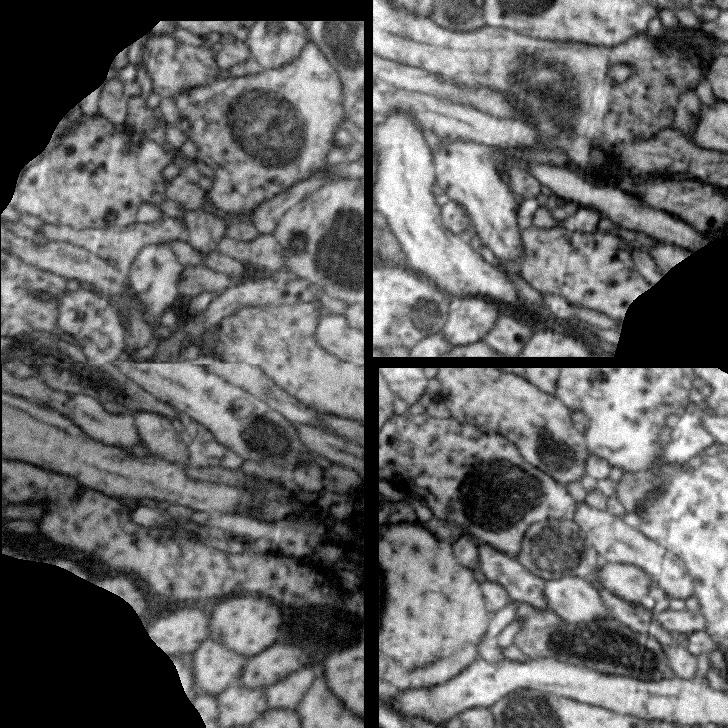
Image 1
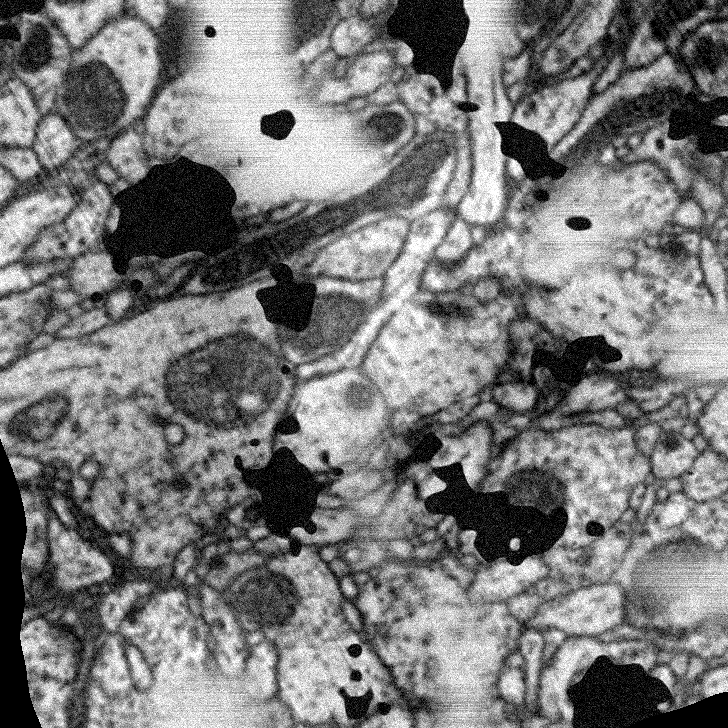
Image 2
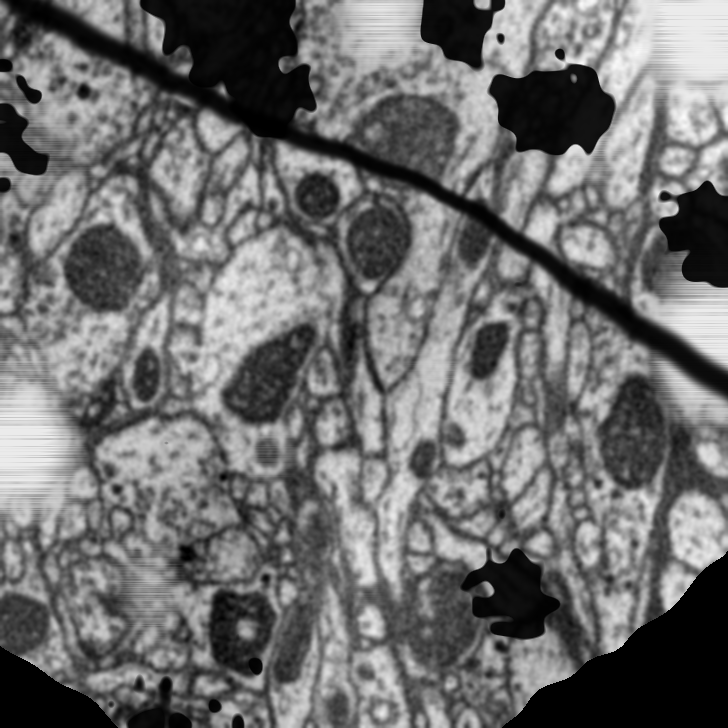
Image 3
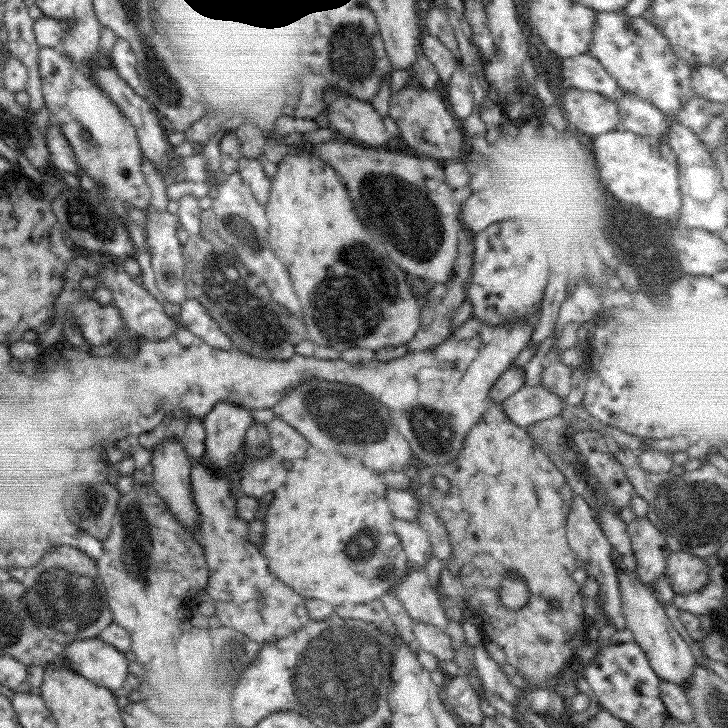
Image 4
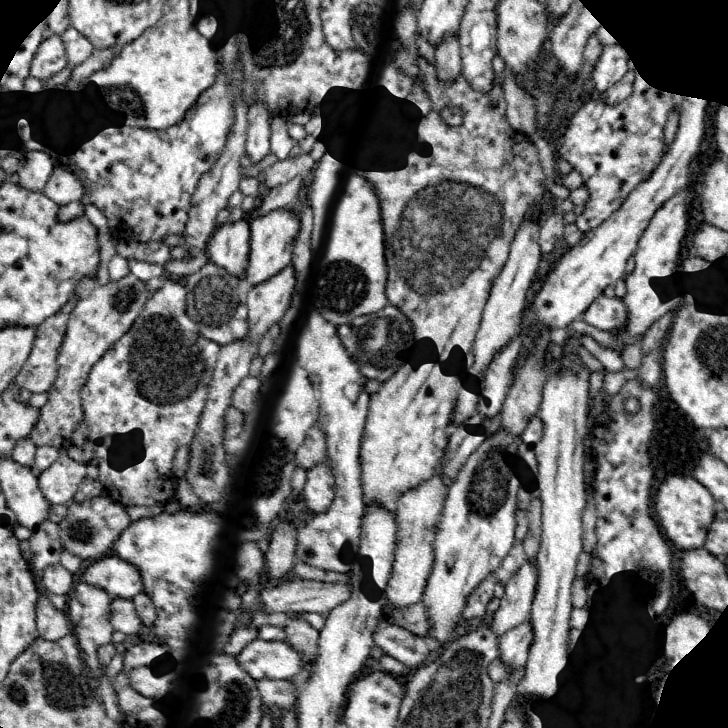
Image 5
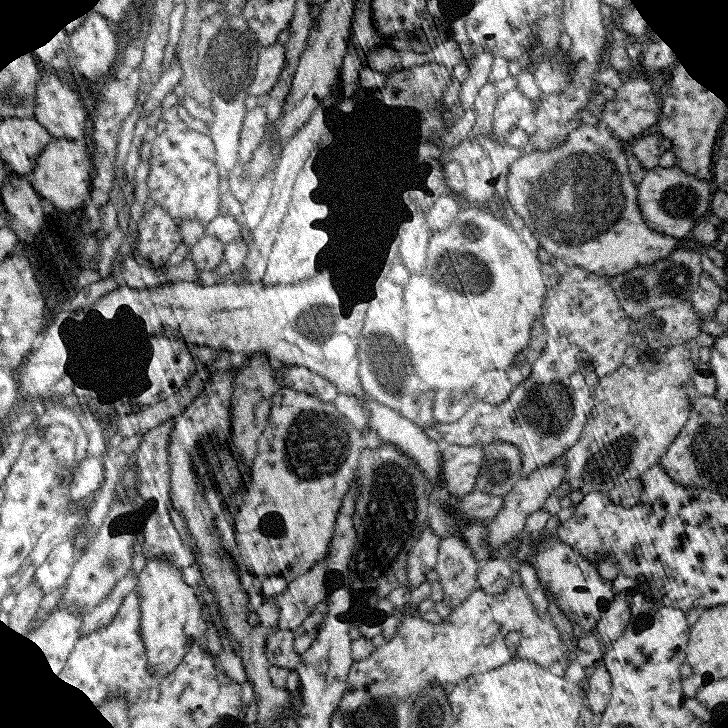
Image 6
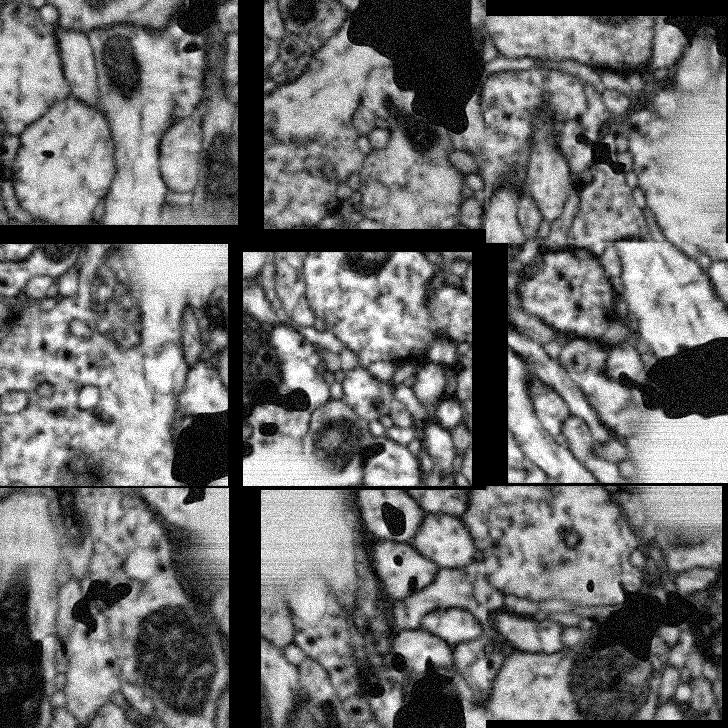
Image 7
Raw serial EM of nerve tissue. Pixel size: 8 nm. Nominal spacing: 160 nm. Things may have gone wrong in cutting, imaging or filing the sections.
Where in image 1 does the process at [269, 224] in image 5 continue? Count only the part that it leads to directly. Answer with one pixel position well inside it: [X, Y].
[572, 599]

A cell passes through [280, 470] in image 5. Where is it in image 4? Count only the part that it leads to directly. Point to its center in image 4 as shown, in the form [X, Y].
[328, 535]

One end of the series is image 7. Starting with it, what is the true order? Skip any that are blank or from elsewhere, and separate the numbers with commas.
7, 2, 3, 5, 1, 6, 4

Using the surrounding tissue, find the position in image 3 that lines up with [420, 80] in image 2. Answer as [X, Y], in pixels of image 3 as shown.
[482, 476]

